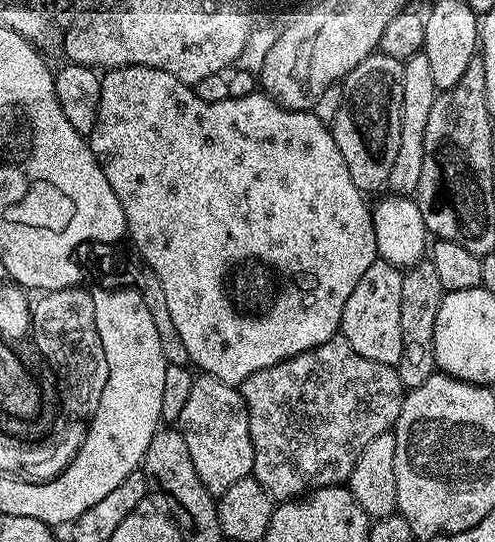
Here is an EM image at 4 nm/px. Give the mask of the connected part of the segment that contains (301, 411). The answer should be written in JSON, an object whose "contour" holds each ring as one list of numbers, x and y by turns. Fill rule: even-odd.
{"contour":[[341,336,308,352,300,352,272,368,252,372,240,389,248,408,248,428,254,449,252,477,275,500,294,500,311,490,349,483,360,452,364,452,376,436,393,431,404,397,395,367,360,356,360,352]]}

